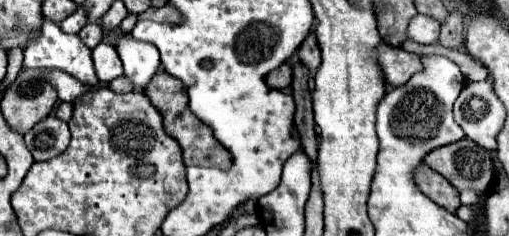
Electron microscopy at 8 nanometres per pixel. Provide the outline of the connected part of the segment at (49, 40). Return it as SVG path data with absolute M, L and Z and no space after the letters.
M45 19L39 37L31 41L31 45L25 49L25 59L23 59L23 69L37 69L37 67L49 67L49 69L61 69L81 81L83 85L95 87L99 85L99 79L93 69L93 59L91 59L91 49L83 45L79 35L67 35L59 29L57 23Z

